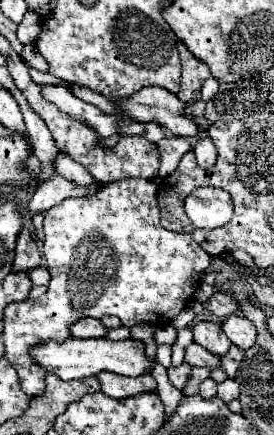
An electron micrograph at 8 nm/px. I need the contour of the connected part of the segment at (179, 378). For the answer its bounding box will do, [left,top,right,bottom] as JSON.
[169,362,191,390]

